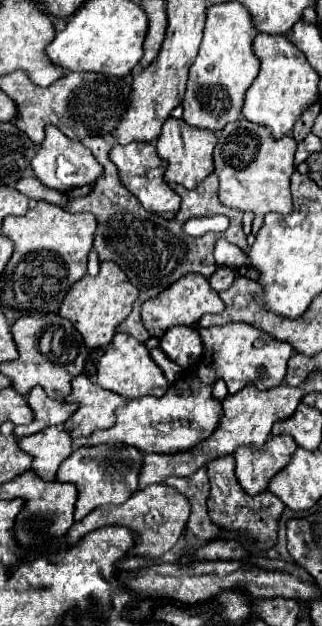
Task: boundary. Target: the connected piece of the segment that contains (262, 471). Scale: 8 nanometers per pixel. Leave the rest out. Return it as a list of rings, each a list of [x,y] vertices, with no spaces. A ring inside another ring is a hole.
[[[273,436],[261,450],[239,448],[235,452],[235,472],[243,490],[251,496],[265,492],[271,476],[275,476],[283,464],[289,464],[295,450],[297,444],[291,436]]]

